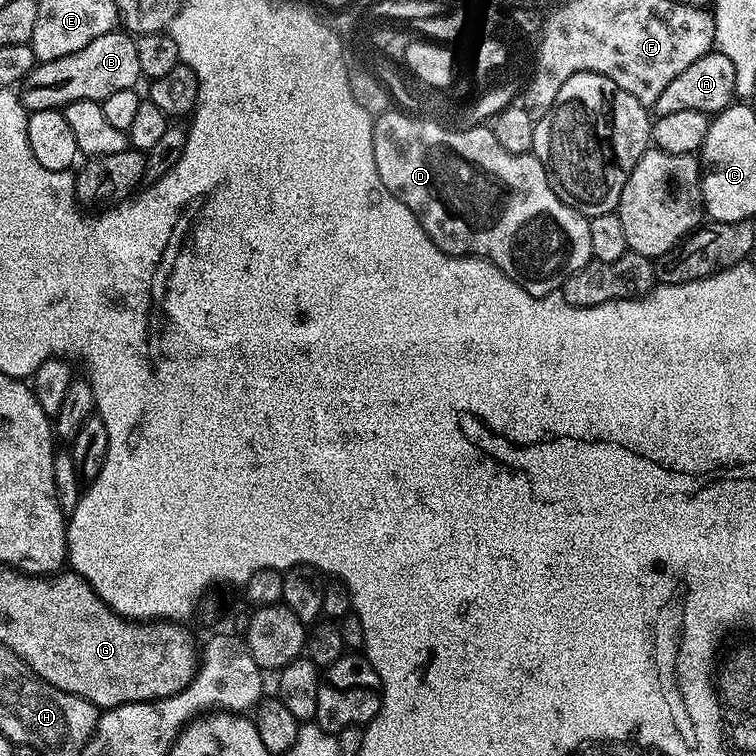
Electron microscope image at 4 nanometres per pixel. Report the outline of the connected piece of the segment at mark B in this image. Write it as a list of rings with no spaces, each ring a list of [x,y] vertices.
[[[113,30],[102,34],[102,38],[94,38],[90,46],[74,50],[74,54],[66,54],[66,58],[37,63],[22,82],[22,99],[29,112],[51,108],[62,110],[70,102],[105,100],[117,90],[136,88],[141,80],[135,39],[127,31]]]

